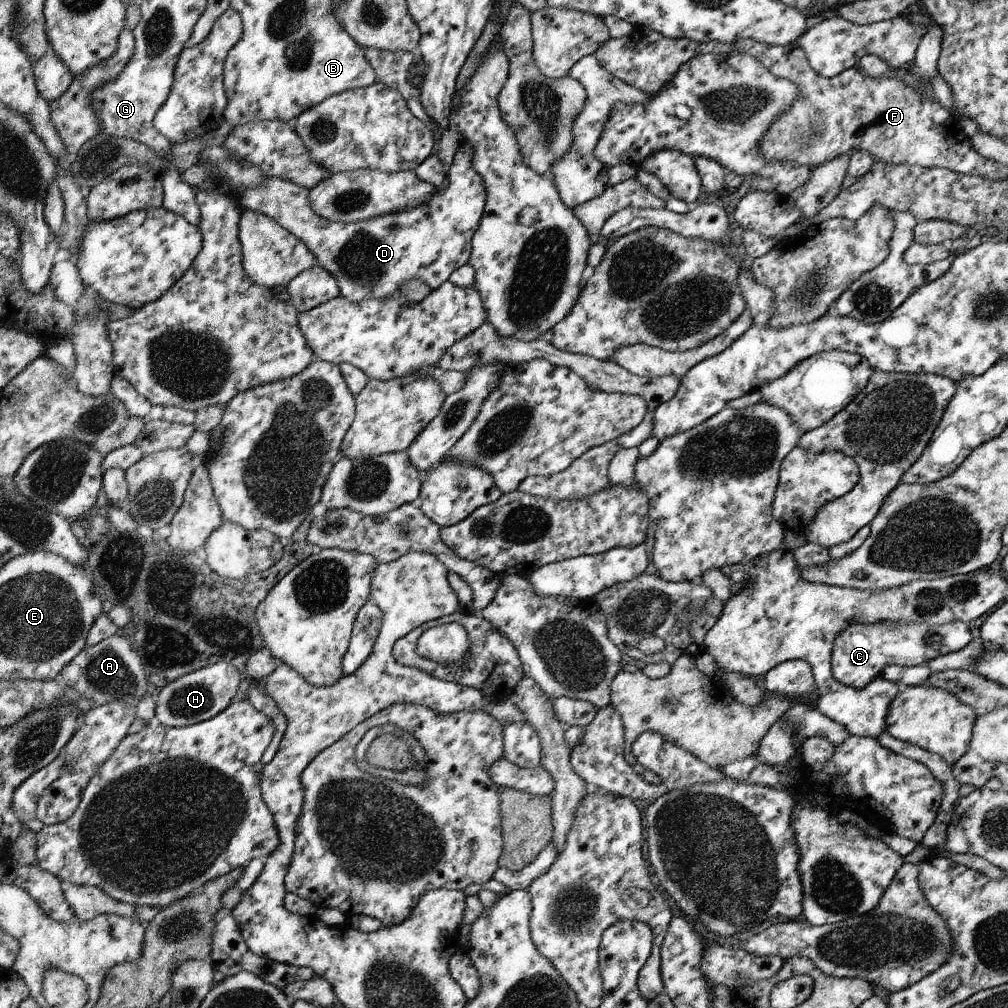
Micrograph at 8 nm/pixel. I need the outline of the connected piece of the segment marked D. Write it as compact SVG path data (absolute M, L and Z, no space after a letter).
M471 145L459 146L446 176L449 182L443 192L436 194L435 191L421 205L354 223L351 220L334 222L316 215L310 206L309 191L305 187L280 178L266 177L261 187L240 191L239 200L236 203L240 209L247 208L267 215L290 231L314 255L317 264L334 276L339 286L339 295L356 303L363 299L389 297L391 293L398 291L402 282L409 279L423 281L432 291L447 281L451 272L469 261L470 242L482 218L486 200L486 189L480 172L472 166Z

